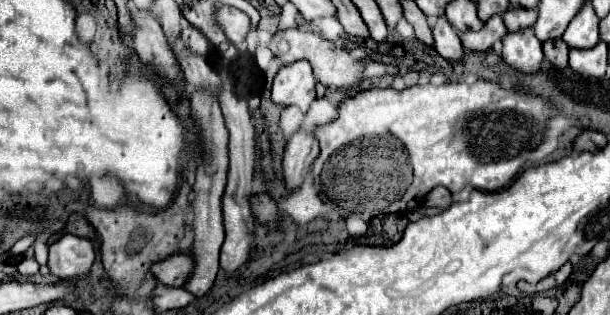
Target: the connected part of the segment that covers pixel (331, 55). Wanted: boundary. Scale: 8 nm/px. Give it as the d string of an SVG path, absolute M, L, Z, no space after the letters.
M299 29L281 31L281 33L275 35L275 39L271 43L271 51L279 59L283 59L283 63L293 63L293 61L299 61L299 59L307 59L313 67L313 73L315 73L317 81L323 83L325 87L351 89L351 87L355 87L363 81L365 65L361 61L353 59L347 49L343 49L343 47L339 47L339 45L327 41L327 39L321 39L315 33L305 33L305 31L299 31Z

